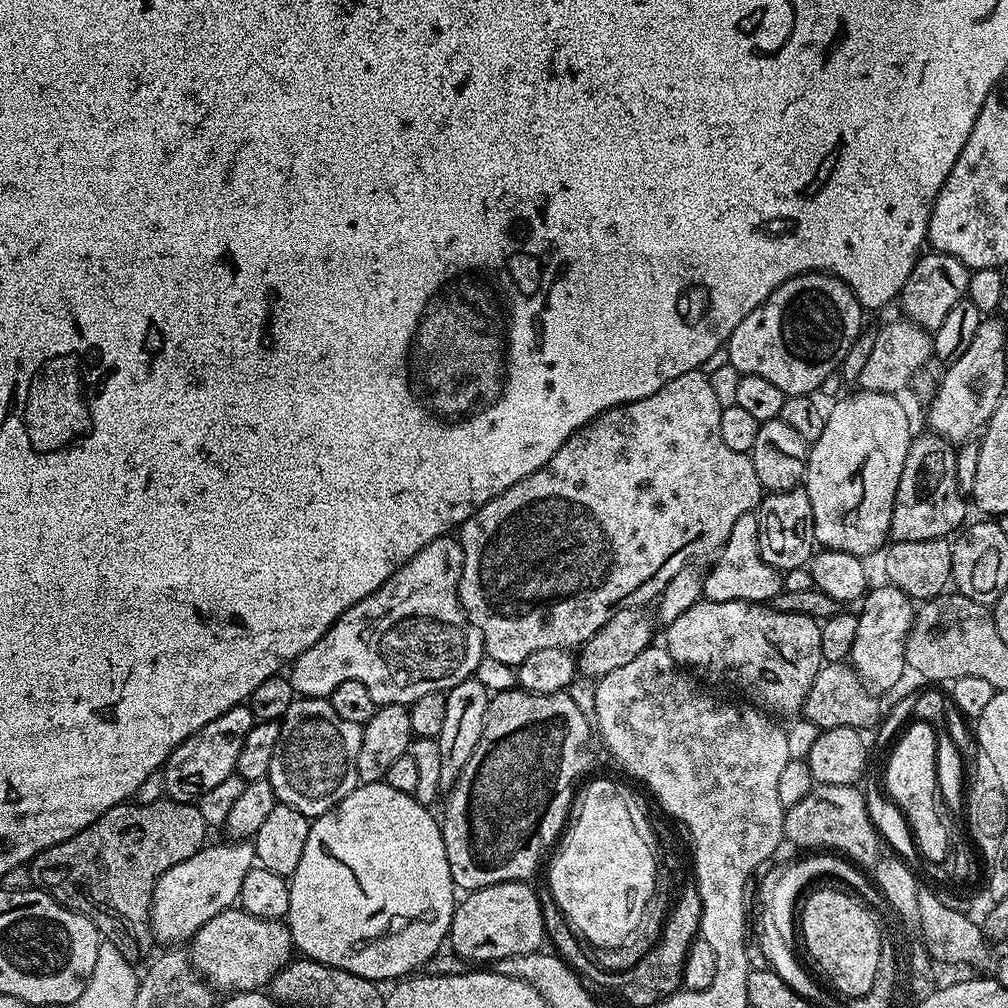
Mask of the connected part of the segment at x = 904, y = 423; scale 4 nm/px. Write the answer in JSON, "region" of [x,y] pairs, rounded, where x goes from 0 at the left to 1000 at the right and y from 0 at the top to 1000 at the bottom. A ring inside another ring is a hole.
{"region":[[[849,387],[846,393],[835,394],[825,406],[820,406],[815,435],[803,443],[802,464],[796,477],[808,510],[810,540],[814,545],[841,547],[861,554],[864,548],[872,549],[878,543],[885,527],[885,507],[891,478],[895,474],[895,462],[899,462],[899,450],[906,436],[905,417],[896,399],[886,390]]]}

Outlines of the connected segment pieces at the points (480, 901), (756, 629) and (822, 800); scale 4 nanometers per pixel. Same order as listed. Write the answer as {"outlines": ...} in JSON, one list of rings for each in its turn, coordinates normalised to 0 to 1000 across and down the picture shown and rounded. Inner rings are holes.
{"outlines":[[[[507,873],[465,885],[453,896],[448,908],[447,943],[462,953],[473,952],[476,958],[508,947],[535,944],[541,933],[532,881],[524,875]]],[[[696,593],[688,601],[685,601],[681,609],[662,620],[661,642],[672,659],[703,667],[706,671],[715,671],[728,682],[735,683],[743,690],[739,691],[759,707],[786,712],[797,703],[798,694],[804,688],[804,681],[808,681],[808,673],[815,662],[810,658],[810,631],[806,631],[806,627],[770,627],[770,619],[762,619],[762,611],[754,607],[757,601],[744,597],[713,599]]],[[[815,778],[807,781],[796,796],[787,802],[781,803],[778,808],[778,833],[781,836],[791,837],[798,843],[825,843],[825,833],[821,833],[821,825],[861,825],[865,816],[860,806],[860,796],[857,794],[856,785],[844,778],[827,780]]]]}

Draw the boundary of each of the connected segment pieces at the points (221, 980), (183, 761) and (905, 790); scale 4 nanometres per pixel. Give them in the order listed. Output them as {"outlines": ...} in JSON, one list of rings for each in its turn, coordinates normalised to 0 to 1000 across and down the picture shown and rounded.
{"outlines":[[[[237,899],[226,901],[220,907],[212,907],[204,919],[200,919],[190,928],[188,934],[188,951],[198,971],[207,980],[218,986],[233,986],[235,984],[256,984],[265,981],[274,969],[291,951],[290,928],[286,925],[285,916],[276,913],[261,913],[252,911],[252,907],[243,905]]],[[[240,697],[212,712],[212,716],[204,716],[200,724],[182,734],[165,752],[161,763],[166,793],[171,796],[194,796],[200,788],[204,788],[204,784],[212,784],[212,780],[224,776],[224,772],[234,765],[240,736],[244,736],[244,728],[248,728],[251,717],[250,705],[245,697]]],[[[905,716],[893,727],[881,750],[881,763],[876,763],[876,781],[893,802],[905,824],[908,844],[923,856],[936,858],[940,846],[938,820],[935,817],[935,797],[929,780],[928,744],[930,726],[916,716]]]]}

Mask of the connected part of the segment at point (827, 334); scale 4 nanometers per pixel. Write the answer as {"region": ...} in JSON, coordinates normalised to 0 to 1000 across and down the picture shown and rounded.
{"region":[[[797,270],[772,284],[759,302],[752,303],[732,319],[720,342],[722,357],[731,365],[731,370],[760,375],[760,379],[772,383],[779,393],[806,393],[809,385],[815,384],[824,375],[825,369],[827,373],[843,343],[847,343],[853,333],[853,313],[855,307],[849,294],[831,275],[822,274],[820,270]]]}

